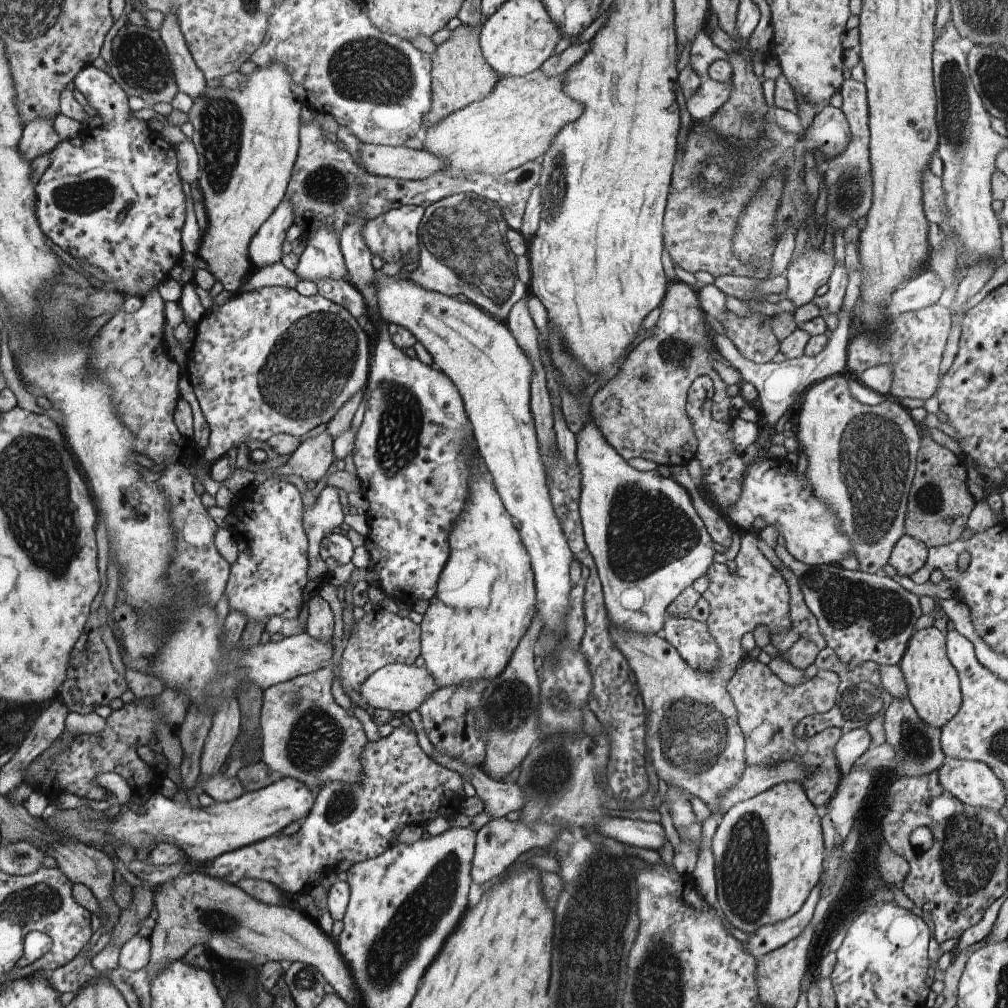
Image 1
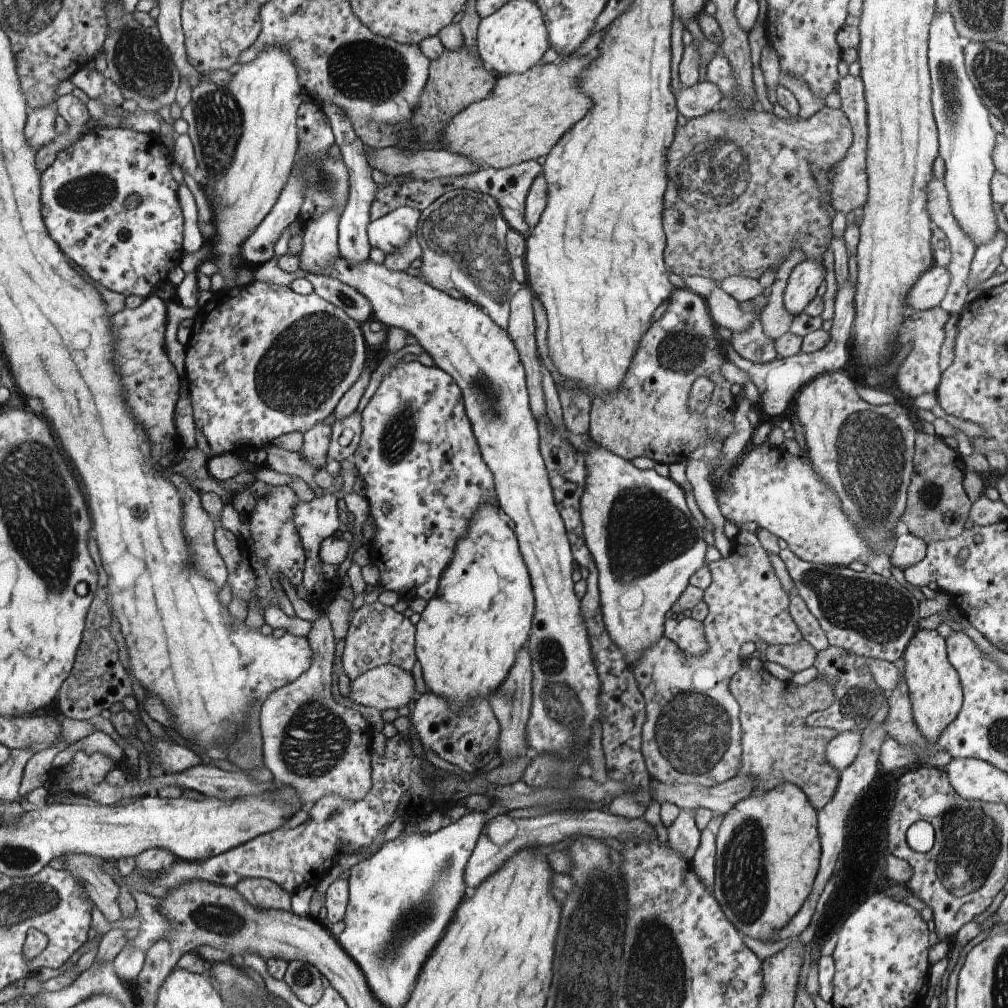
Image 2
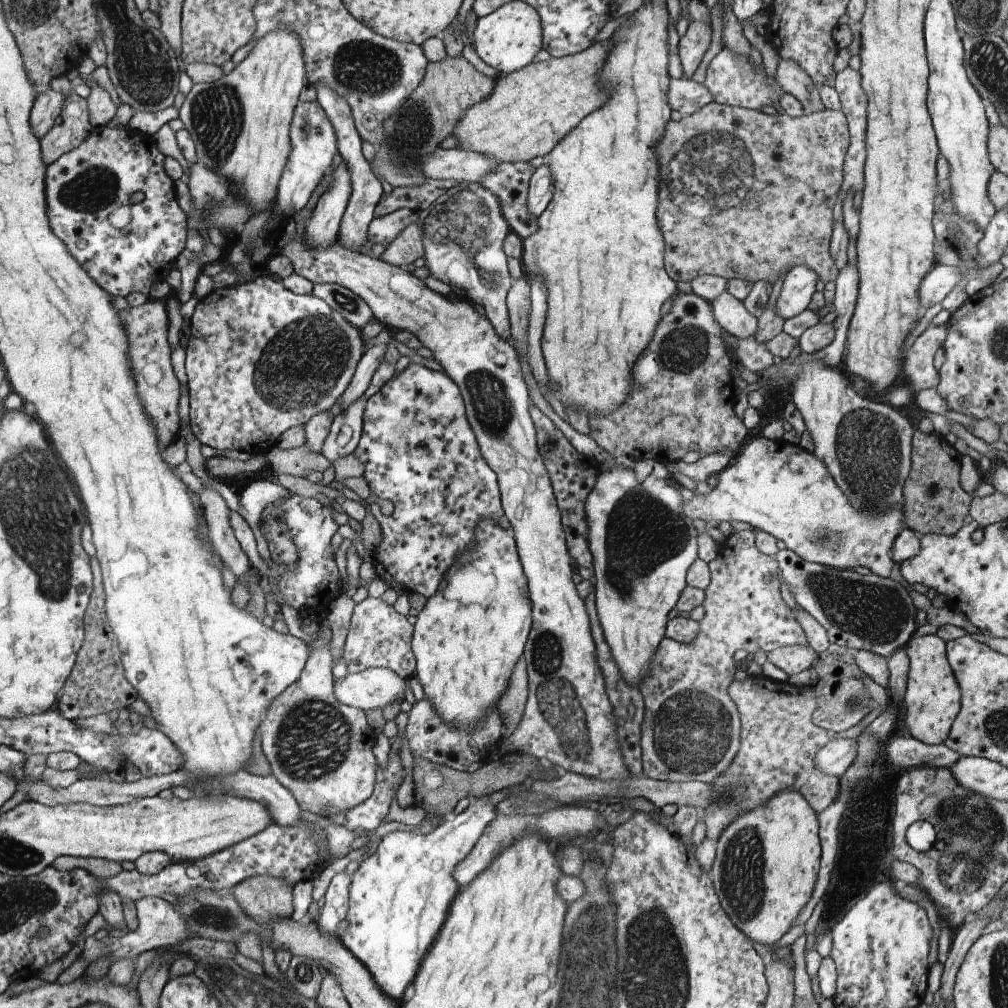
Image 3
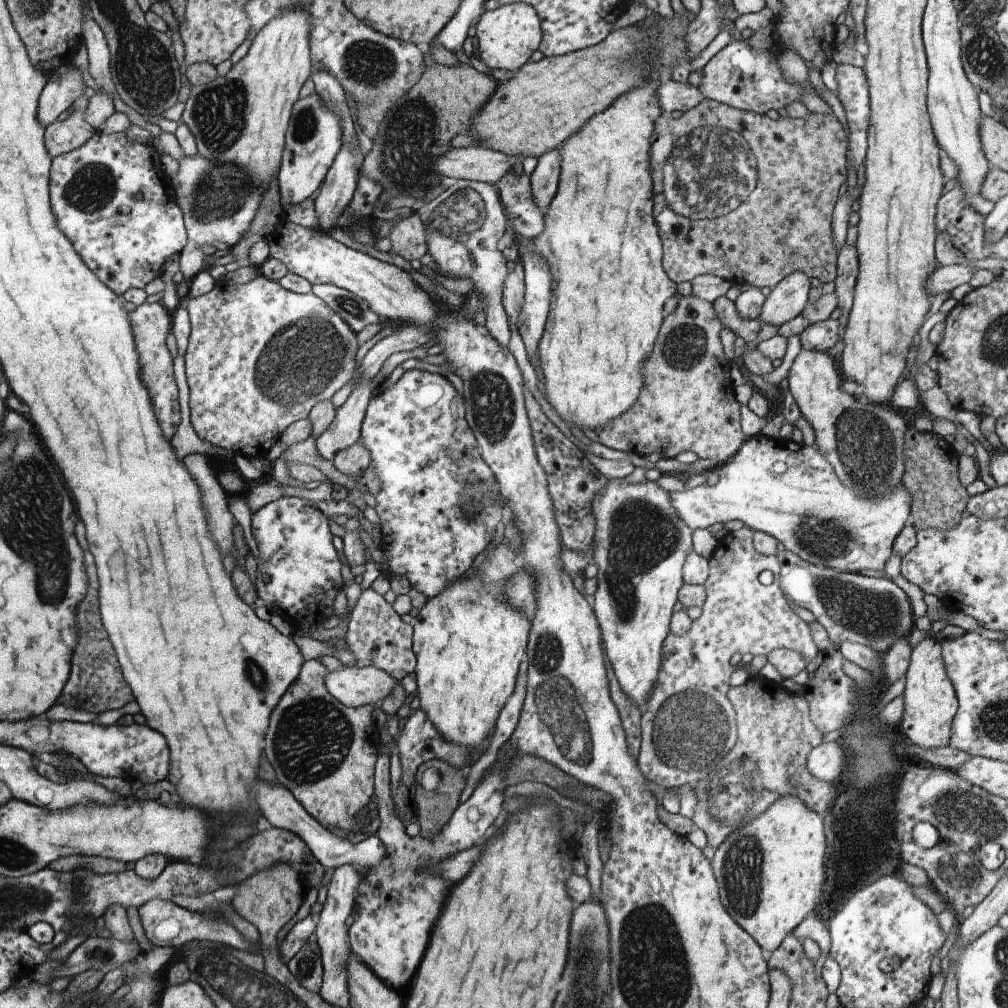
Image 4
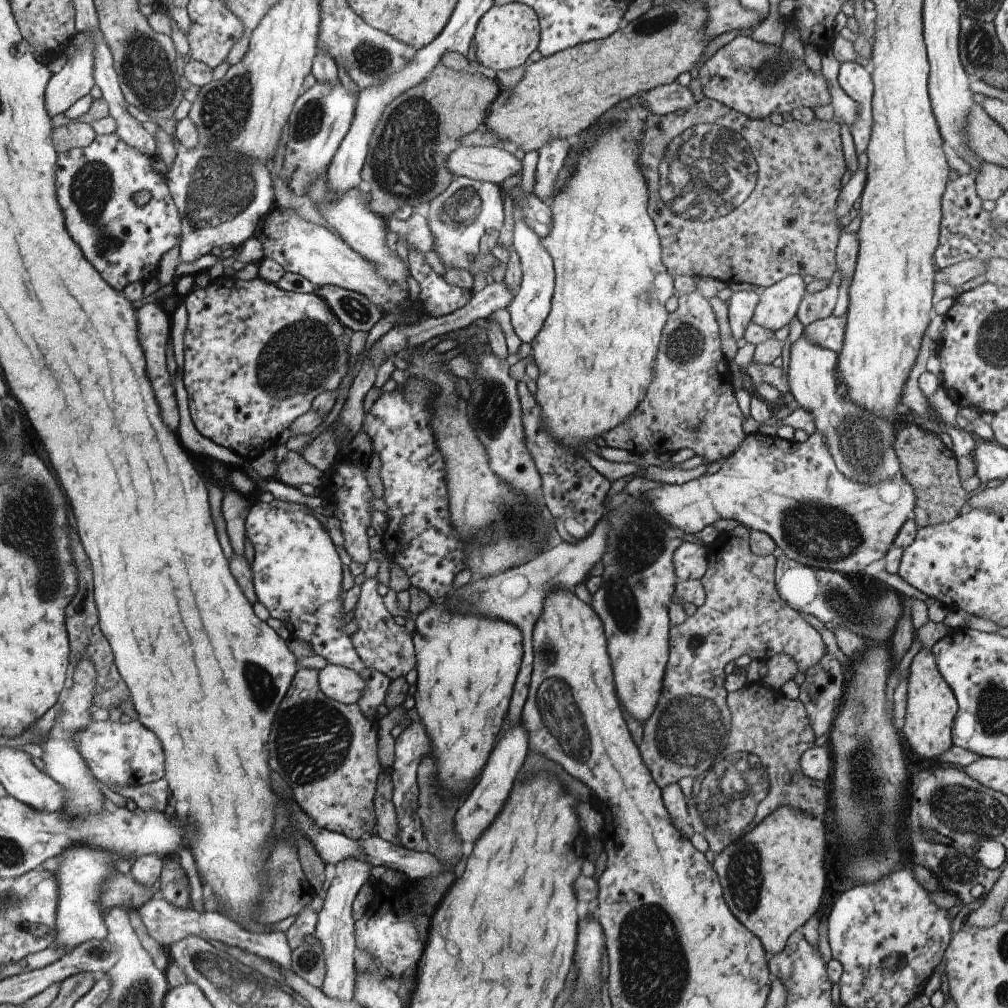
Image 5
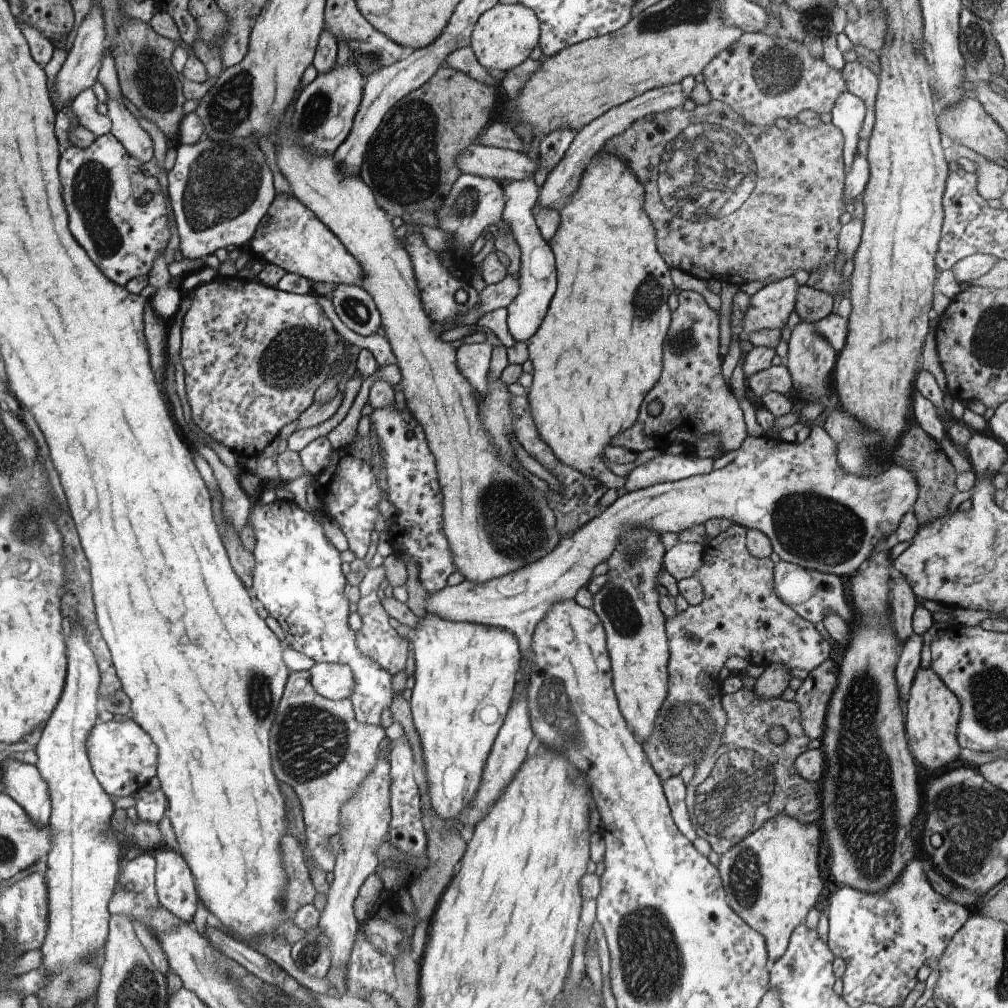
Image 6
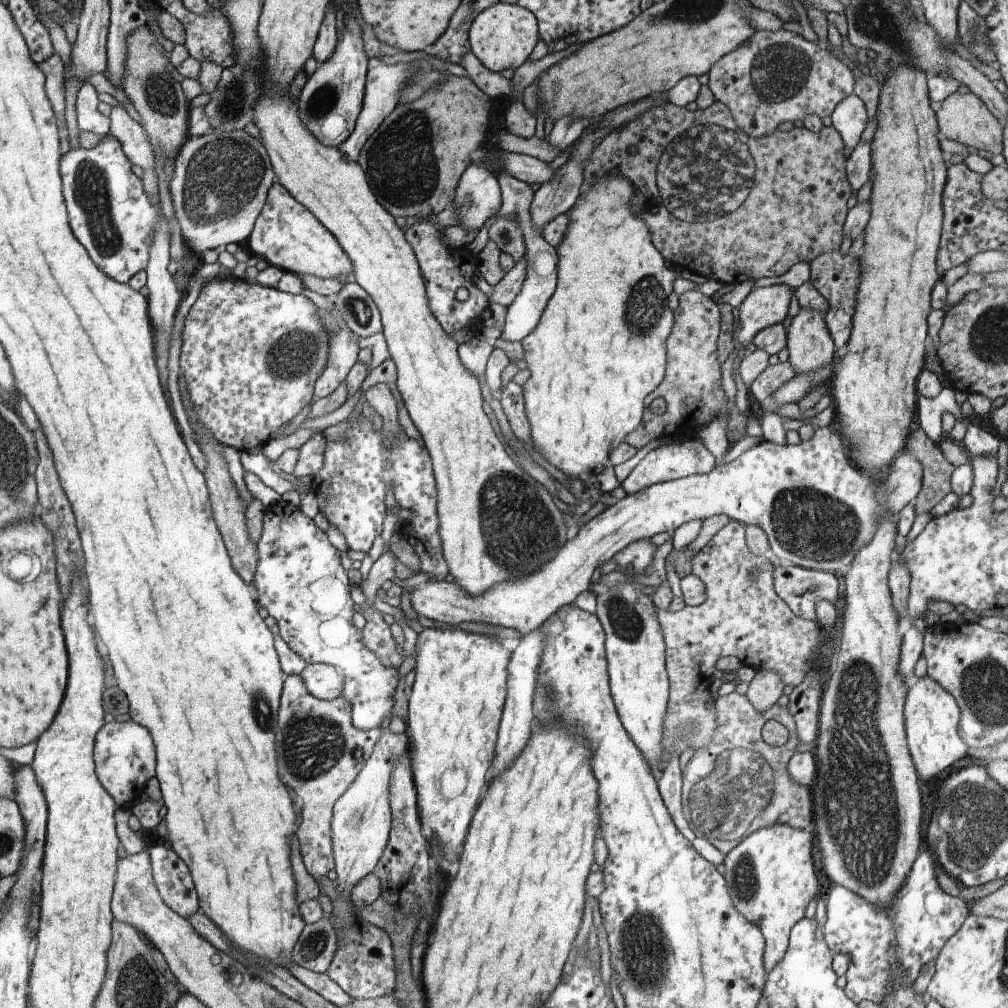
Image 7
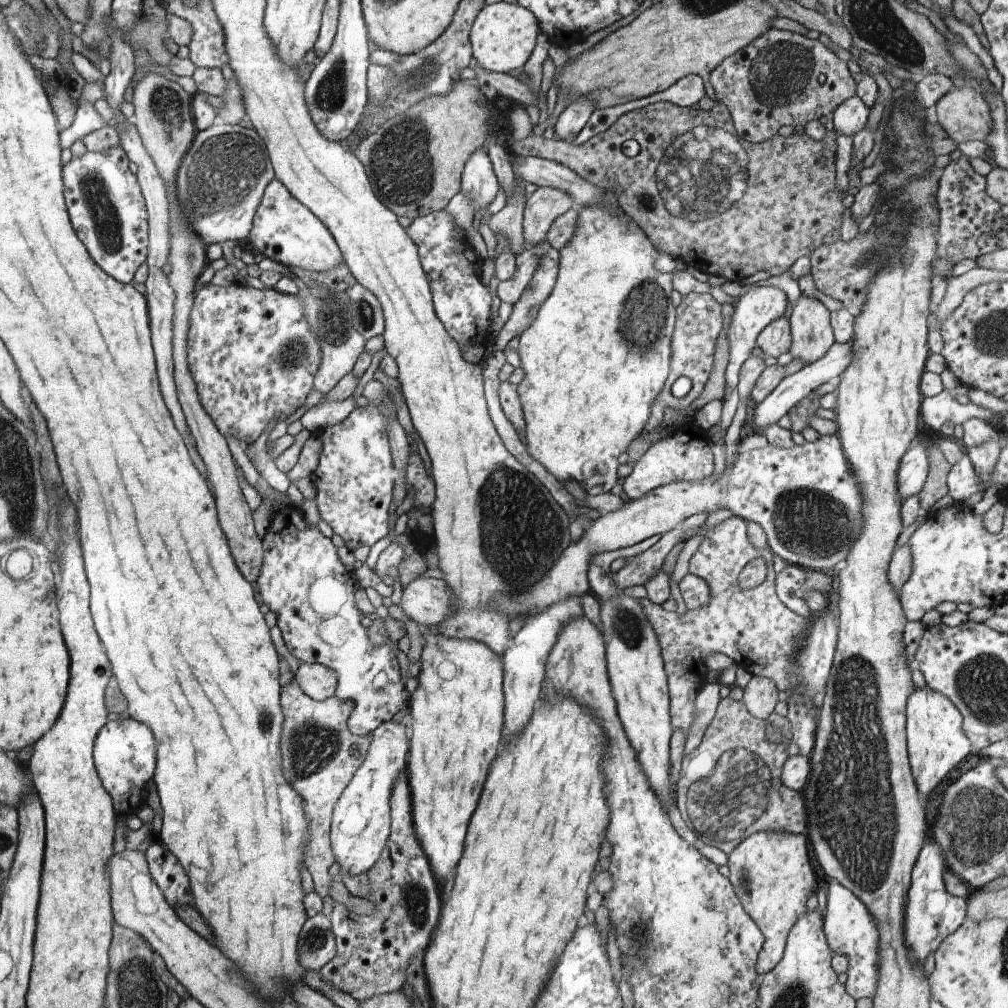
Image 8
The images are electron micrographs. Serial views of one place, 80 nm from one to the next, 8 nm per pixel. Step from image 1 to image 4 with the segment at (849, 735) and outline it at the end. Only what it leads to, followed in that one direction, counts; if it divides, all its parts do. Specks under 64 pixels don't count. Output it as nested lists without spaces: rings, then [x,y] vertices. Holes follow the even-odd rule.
[[[840,741],[820,744],[806,756],[806,770],[828,783],[838,783],[845,767],[846,753]]]

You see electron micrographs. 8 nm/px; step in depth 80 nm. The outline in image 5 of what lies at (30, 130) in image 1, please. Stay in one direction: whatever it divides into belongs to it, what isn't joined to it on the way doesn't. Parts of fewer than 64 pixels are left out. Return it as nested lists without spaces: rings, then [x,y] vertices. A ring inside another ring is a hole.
[[[84,34],[84,46],[68,55],[66,64],[54,74],[49,88],[45,90],[46,110],[52,116],[64,113],[80,98],[89,94],[94,81],[94,36]]]

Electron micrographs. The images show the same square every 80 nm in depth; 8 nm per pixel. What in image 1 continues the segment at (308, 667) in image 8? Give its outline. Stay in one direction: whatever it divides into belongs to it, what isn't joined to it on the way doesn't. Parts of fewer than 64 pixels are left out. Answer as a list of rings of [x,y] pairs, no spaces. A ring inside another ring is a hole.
[[[392,663],[383,666],[381,669],[374,671],[364,683],[362,683],[360,695],[371,706],[376,708],[386,708],[390,712],[402,712],[408,714],[419,706],[436,690],[440,688],[431,672],[425,665],[421,667],[406,664]]]

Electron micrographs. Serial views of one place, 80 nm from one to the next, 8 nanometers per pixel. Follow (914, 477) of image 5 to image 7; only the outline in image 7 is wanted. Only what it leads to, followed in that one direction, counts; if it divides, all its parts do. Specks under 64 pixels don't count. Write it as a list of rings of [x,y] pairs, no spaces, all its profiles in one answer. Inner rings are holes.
[[[924,440],[914,455],[922,463],[923,479],[918,496],[915,498],[915,513],[929,513],[946,494],[952,492],[950,477],[955,466],[942,454],[941,448],[933,440]]]

